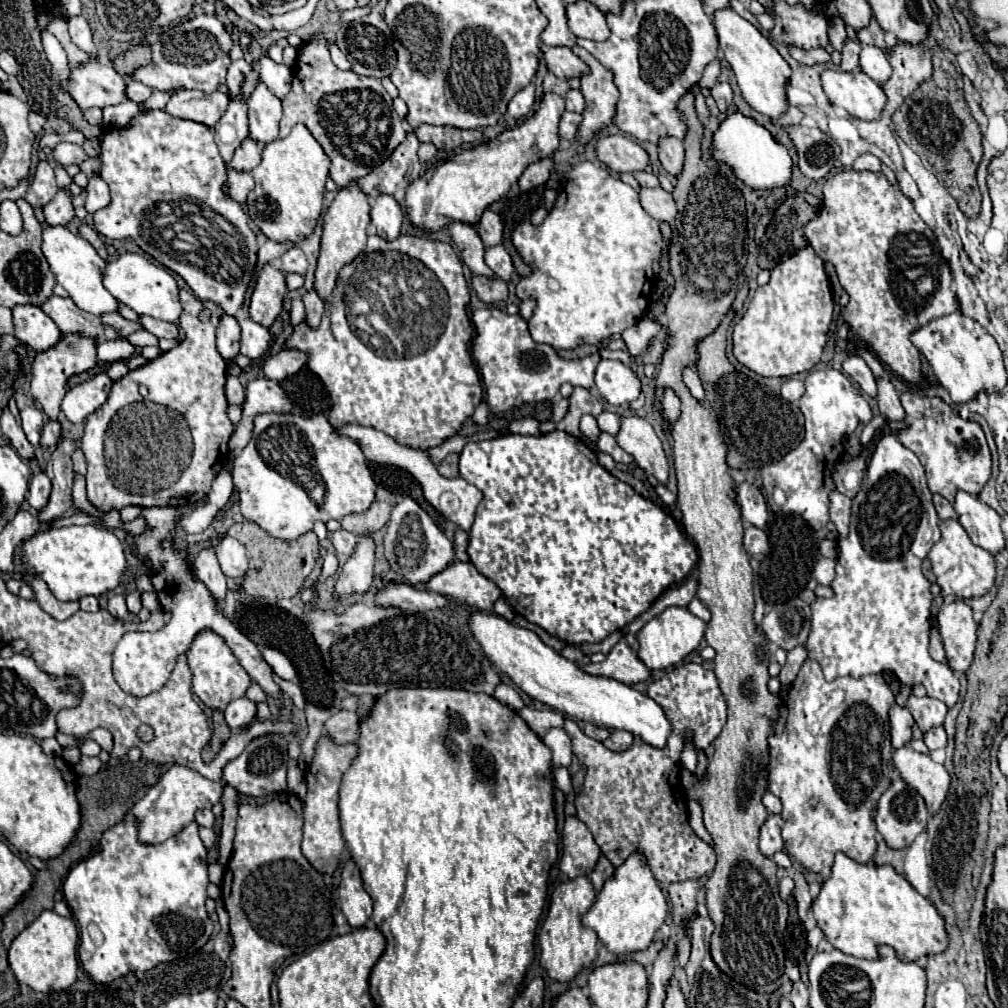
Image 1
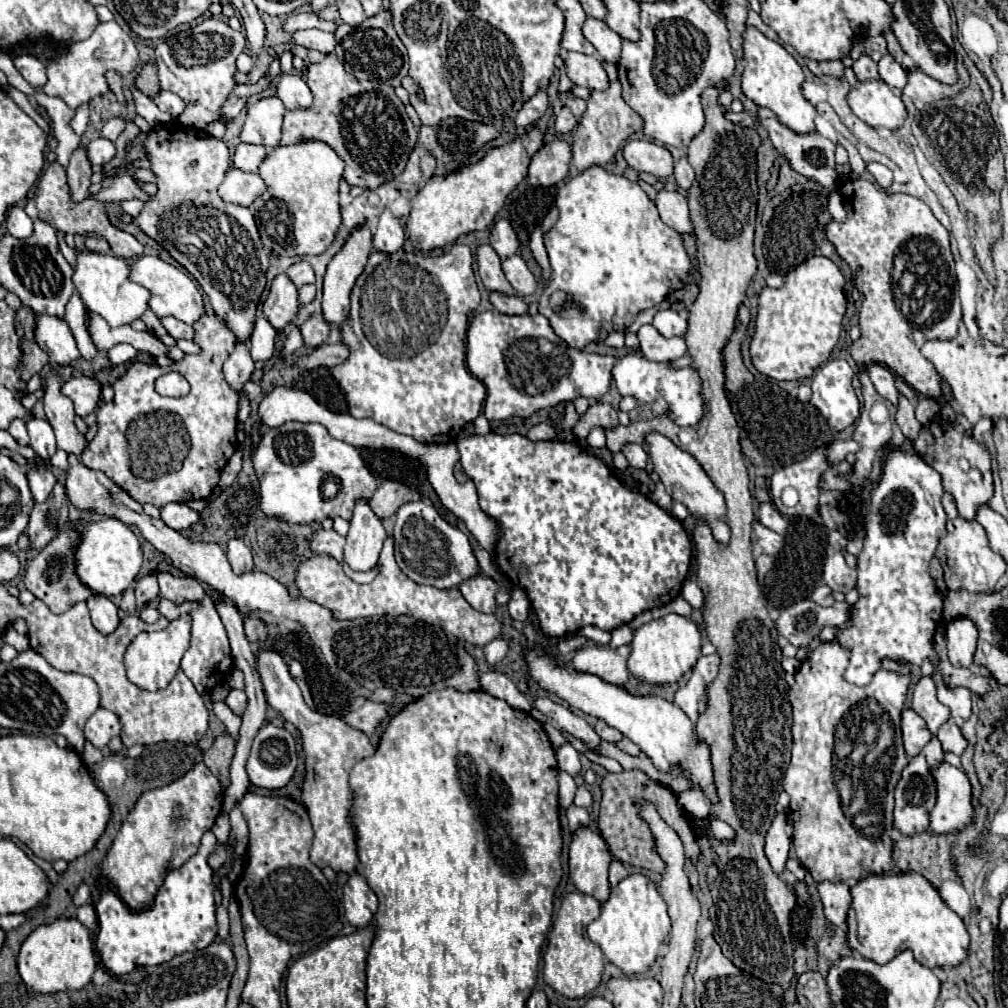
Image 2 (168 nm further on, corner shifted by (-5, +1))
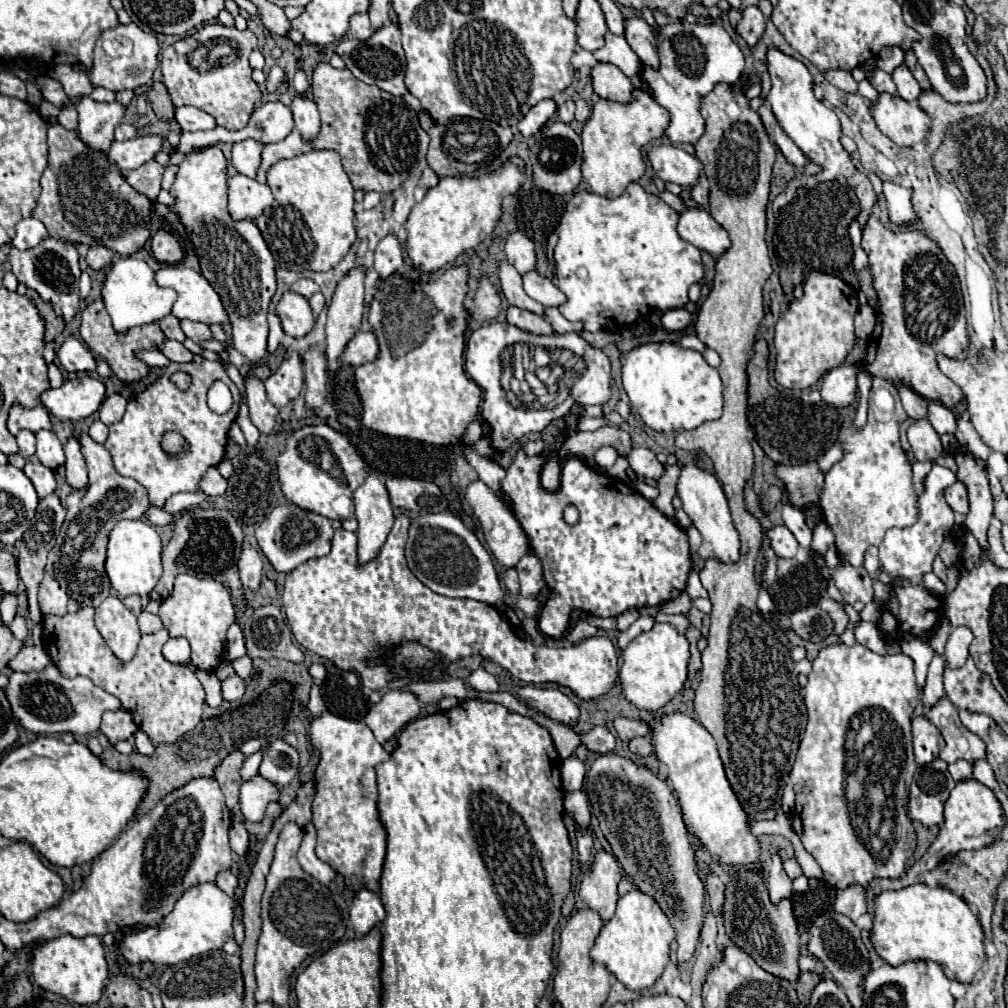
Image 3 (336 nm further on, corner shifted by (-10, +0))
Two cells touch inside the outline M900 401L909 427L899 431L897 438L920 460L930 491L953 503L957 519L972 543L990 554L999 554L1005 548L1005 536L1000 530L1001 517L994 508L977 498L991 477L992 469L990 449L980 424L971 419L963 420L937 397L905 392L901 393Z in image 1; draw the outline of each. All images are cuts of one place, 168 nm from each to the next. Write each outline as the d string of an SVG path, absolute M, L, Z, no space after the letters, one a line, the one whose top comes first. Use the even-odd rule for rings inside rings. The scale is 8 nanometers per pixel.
M901 393L900 401L909 426L897 433L899 442L912 450L926 473L932 493L944 496L954 503L958 491L979 496L991 477L991 455L985 433L980 424L971 419L963 420L948 404L937 397L921 393Z
M958 491L954 500L957 519L976 546L990 554L999 554L1005 548L1005 536L1000 530L1001 517L998 512L984 504L977 496Z

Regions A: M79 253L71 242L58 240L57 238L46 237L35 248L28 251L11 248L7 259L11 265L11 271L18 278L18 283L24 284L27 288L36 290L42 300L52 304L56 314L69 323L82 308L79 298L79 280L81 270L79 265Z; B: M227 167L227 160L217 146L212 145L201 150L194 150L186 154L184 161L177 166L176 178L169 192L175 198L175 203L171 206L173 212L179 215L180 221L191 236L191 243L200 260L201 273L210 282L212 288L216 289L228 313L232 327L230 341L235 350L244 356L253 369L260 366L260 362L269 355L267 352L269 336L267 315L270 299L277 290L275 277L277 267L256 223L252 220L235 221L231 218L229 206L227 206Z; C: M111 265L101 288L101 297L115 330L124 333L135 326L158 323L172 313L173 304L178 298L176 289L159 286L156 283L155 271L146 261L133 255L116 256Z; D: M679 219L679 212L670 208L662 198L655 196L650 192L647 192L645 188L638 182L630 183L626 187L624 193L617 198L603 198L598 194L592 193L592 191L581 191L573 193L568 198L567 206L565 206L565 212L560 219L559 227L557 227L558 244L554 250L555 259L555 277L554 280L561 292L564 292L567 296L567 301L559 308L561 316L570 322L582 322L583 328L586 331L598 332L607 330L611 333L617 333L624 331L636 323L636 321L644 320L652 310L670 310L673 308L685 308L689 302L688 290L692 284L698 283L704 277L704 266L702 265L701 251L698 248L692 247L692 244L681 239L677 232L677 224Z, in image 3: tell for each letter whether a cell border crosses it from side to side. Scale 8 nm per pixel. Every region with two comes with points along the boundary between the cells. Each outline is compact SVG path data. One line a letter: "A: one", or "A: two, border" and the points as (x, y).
A: one
B: one
C: one
D: one

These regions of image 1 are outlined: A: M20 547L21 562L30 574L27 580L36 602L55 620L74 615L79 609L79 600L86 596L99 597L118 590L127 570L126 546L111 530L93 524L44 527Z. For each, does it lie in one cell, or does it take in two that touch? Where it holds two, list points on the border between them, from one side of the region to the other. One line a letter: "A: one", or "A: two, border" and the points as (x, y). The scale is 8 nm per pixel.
A: two, border (30, 575), (36, 574), (58, 599), (62, 601), (76, 599), (78, 601)

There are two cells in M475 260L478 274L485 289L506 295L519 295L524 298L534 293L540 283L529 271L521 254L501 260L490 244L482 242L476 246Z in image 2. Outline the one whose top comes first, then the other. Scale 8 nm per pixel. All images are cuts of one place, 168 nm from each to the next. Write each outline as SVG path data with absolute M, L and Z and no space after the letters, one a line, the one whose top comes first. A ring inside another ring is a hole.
M482 242L476 246L475 260L478 274L485 289L489 292L498 291L506 295L516 295L515 289L509 284L501 268L501 259L490 244Z
M521 254L511 255L501 260L501 268L505 278L515 289L516 295L524 298L537 290L540 281L529 271Z

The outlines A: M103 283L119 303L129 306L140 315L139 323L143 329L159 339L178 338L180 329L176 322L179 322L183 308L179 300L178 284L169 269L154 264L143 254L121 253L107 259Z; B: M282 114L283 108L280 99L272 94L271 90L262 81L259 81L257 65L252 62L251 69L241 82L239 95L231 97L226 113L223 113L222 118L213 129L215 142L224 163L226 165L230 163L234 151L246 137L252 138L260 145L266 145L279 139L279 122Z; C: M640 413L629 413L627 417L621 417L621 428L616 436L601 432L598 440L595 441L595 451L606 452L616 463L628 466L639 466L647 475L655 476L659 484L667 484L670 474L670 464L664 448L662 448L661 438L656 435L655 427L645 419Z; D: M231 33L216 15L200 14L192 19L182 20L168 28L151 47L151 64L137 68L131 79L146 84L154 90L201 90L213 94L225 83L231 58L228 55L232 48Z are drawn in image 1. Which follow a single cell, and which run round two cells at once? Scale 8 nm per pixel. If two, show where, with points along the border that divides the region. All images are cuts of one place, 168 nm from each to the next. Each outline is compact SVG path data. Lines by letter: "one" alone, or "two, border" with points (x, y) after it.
A: two, border (140, 315), (150, 315), (175, 324)
B: two, border (259, 81), (246, 101), (248, 136)
C: two, border (615, 436), (617, 443), (633, 458), (634, 464)
D: one

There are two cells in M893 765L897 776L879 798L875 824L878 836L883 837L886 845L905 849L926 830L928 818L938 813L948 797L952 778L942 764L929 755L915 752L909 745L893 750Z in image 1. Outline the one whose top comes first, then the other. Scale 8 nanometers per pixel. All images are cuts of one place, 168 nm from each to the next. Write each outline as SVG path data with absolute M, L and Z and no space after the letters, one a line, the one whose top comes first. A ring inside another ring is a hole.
M909 745L893 750L893 765L906 785L922 795L928 813L938 813L952 782L948 770L929 755L915 752Z
M897 775L879 798L875 824L878 836L883 837L886 845L890 848L905 849L910 847L917 836L926 830L926 823L930 817L922 795L906 785L904 779Z

